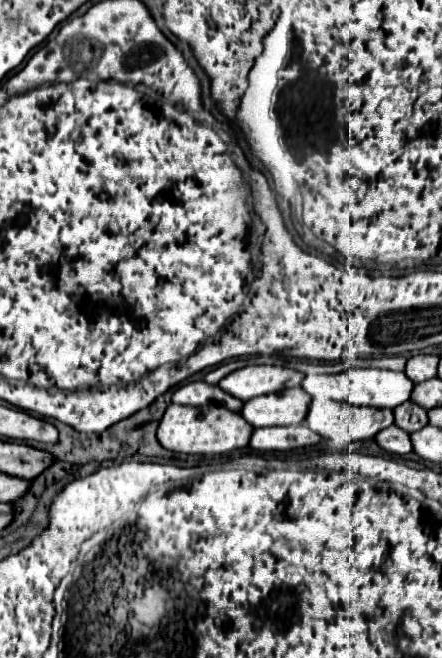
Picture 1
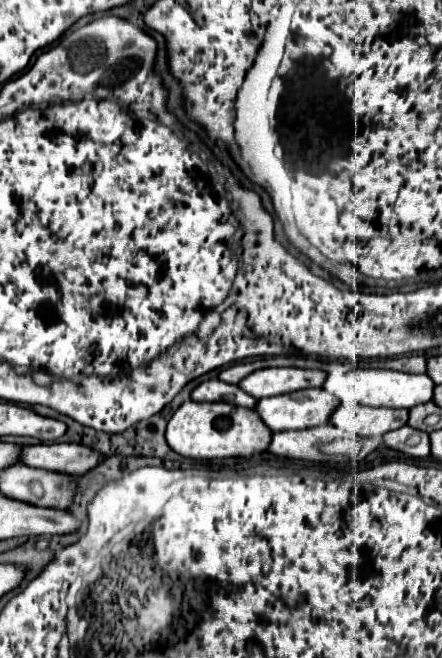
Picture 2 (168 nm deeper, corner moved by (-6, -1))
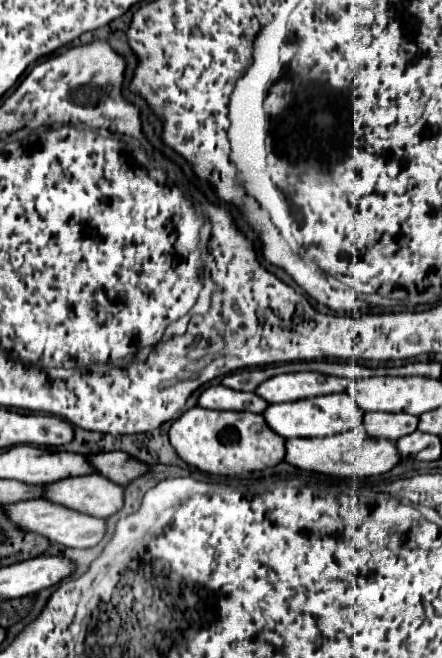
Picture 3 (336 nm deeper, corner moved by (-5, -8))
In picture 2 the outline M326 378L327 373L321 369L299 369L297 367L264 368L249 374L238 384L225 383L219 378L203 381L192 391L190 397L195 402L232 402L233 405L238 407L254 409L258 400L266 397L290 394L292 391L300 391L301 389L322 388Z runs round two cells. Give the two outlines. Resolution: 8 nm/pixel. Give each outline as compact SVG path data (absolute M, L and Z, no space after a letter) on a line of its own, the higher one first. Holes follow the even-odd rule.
M297 367L264 368L254 371L238 385L246 393L261 400L274 395L290 394L308 388L322 388L327 373L321 369L299 369Z
M219 378L203 381L190 395L195 402L232 402L238 407L254 409L258 400L238 384L225 383Z

